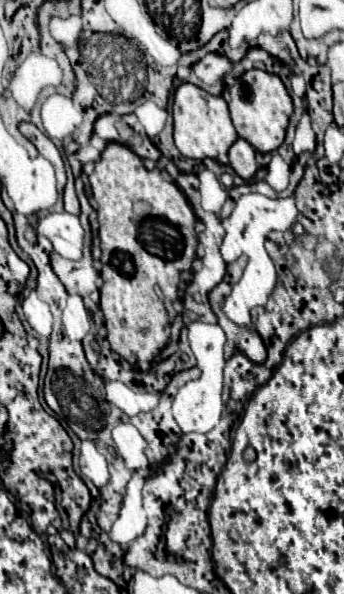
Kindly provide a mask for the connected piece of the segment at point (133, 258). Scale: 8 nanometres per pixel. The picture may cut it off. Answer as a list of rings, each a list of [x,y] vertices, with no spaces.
[[[108,142],[108,146],[104,148],[94,172],[90,174],[90,186],[92,198],[98,204],[98,234],[102,240],[100,276],[104,280],[104,286],[100,288],[100,308],[104,312],[106,338],[112,350],[132,366],[136,362],[148,364],[152,362],[154,354],[162,350],[170,340],[170,326],[176,316],[174,300],[178,298],[180,272],[190,270],[196,260],[196,214],[180,188],[162,170],[148,170],[138,154],[118,142]]]

